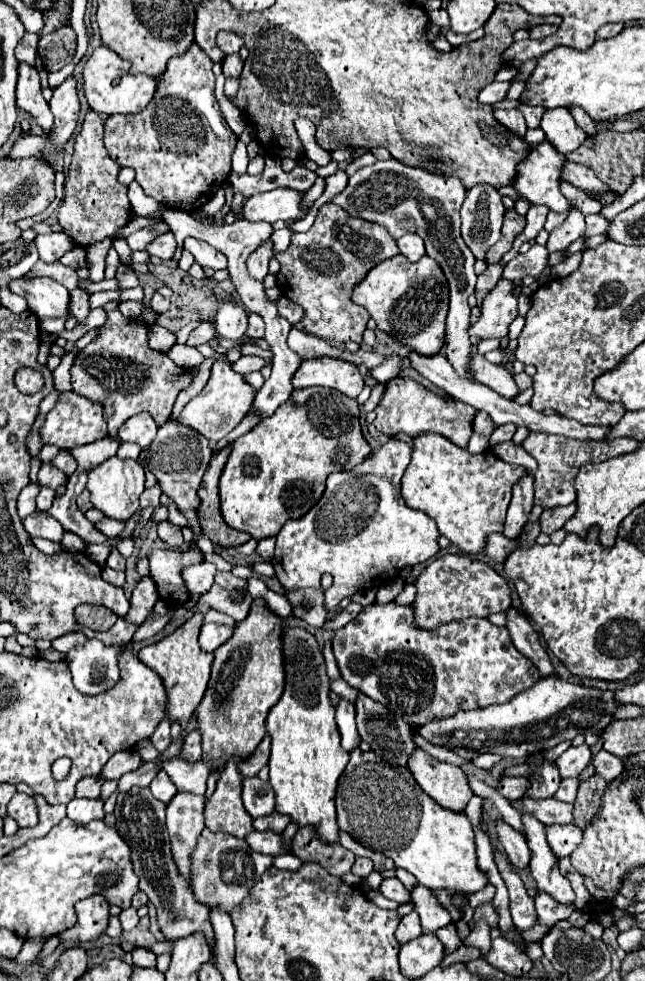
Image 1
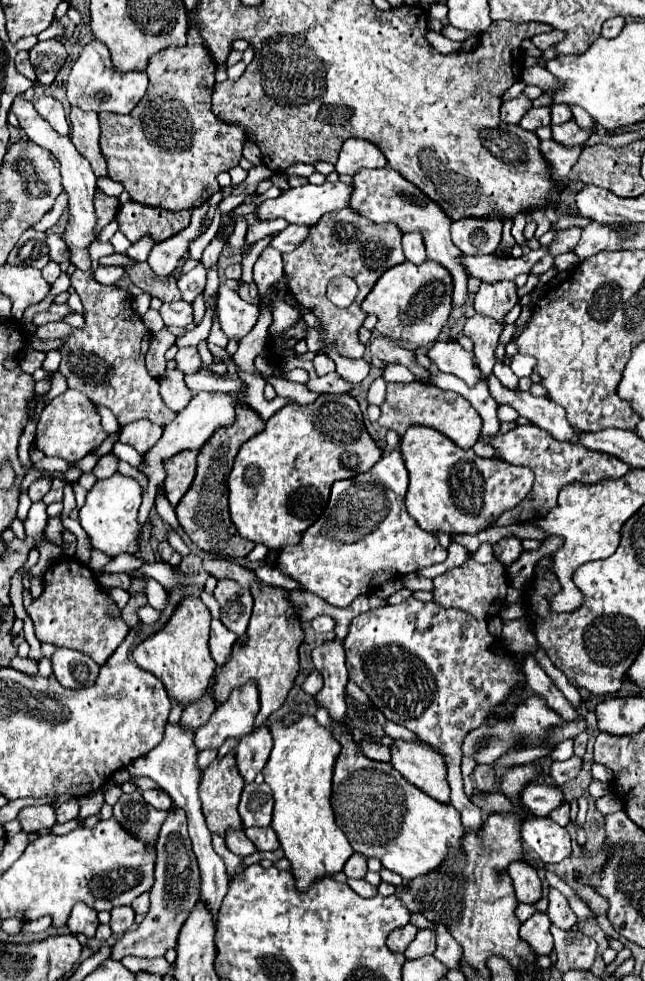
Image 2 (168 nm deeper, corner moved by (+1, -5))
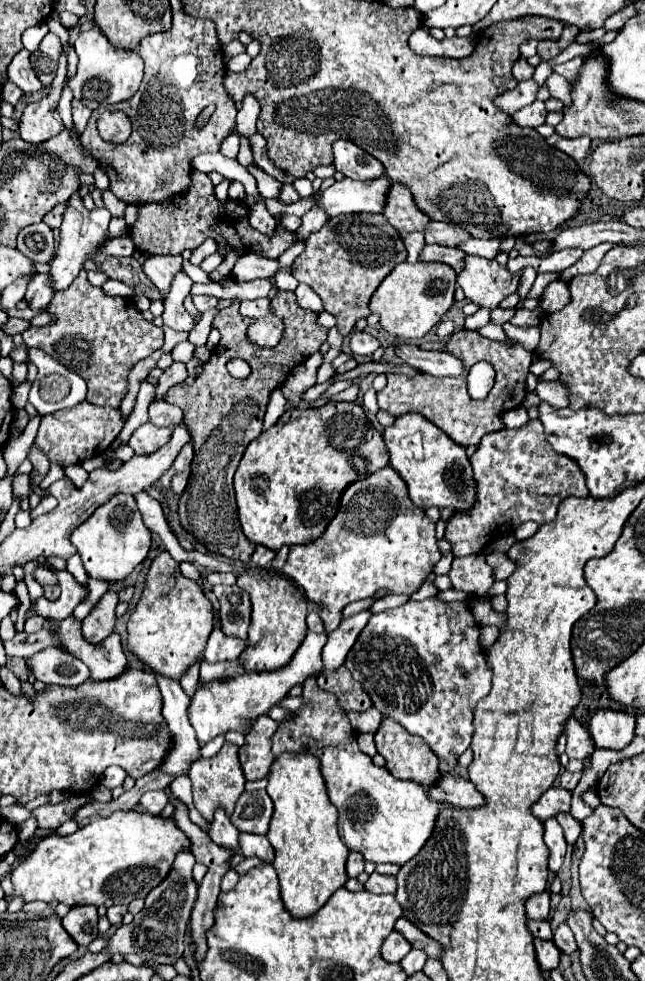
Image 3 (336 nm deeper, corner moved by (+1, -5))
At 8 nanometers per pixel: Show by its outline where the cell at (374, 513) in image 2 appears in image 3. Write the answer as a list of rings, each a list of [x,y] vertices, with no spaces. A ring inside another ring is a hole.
[[[383,467],[345,489],[339,513],[325,535],[309,545],[293,545],[281,571],[303,587],[311,603],[321,607],[319,617],[329,633],[337,629],[343,607],[353,601],[419,591],[439,559],[435,523],[425,511],[413,507],[407,485],[397,471]]]

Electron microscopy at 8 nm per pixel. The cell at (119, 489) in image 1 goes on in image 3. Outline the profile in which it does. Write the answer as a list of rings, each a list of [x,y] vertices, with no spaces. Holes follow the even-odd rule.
[[[115,495],[109,503],[97,507],[97,511],[73,531],[71,543],[77,547],[91,579],[117,583],[127,579],[127,575],[147,557],[151,549],[151,531],[145,527],[135,499],[131,495]]]

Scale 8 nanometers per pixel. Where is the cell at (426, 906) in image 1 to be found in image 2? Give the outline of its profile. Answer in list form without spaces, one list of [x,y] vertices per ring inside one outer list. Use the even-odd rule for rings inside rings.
[[[419,929],[417,937],[411,941],[407,951],[403,953],[407,959],[419,959],[423,955],[431,955],[435,951],[437,933],[433,929]]]

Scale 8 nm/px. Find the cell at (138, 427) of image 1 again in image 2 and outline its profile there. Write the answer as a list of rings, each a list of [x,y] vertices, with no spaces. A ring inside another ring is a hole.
[[[141,419],[141,421],[129,423],[121,429],[119,441],[135,447],[143,455],[161,439],[161,433],[163,433],[163,429],[159,425],[151,423],[149,419]]]

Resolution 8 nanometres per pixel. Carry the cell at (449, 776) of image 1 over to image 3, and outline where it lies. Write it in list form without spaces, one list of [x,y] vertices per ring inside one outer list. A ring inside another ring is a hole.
[[[383,715],[381,725],[375,733],[375,745],[377,745],[377,753],[383,755],[385,759],[385,767],[399,779],[409,779],[415,783],[421,783],[425,787],[433,785],[435,779],[439,779],[439,759],[437,755],[433,755],[433,751],[429,751],[429,745],[415,735],[409,735],[405,731],[405,727],[401,727],[397,721],[389,719],[389,715]]]

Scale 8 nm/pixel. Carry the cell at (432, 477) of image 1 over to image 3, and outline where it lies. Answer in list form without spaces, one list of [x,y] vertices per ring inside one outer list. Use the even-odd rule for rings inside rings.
[[[405,413],[395,417],[391,427],[385,427],[383,441],[389,453],[391,467],[407,483],[409,497],[419,509],[429,507],[451,507],[455,511],[467,511],[475,505],[475,479],[465,449],[453,443],[445,433],[439,431],[429,419],[419,413]]]

